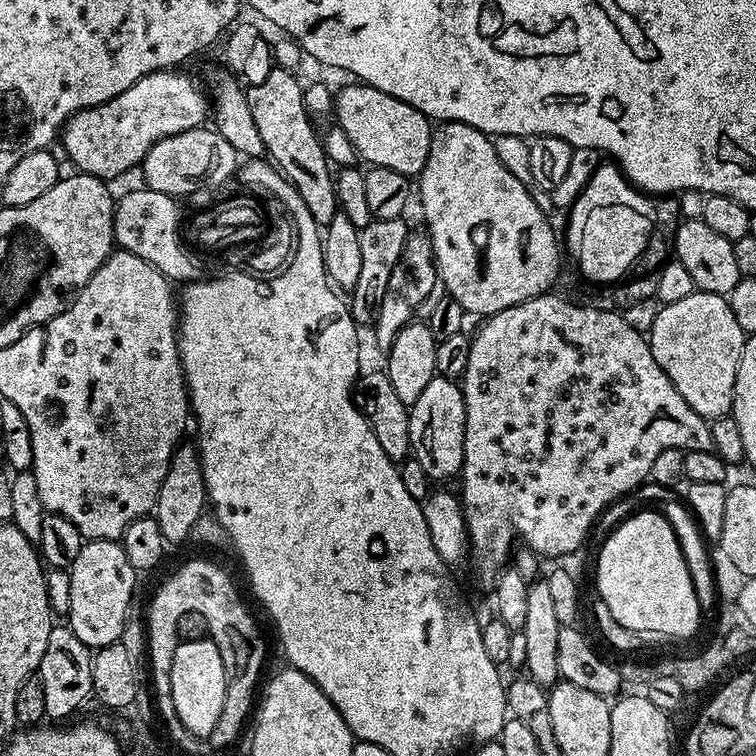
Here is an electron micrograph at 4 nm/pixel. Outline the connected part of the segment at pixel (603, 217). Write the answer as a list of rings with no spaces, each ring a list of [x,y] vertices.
[[[600,208],[600,212],[592,212],[588,224],[584,224],[580,256],[575,263],[586,279],[611,285],[633,271],[632,263],[647,250],[652,234],[654,224],[644,224],[644,216],[636,216],[636,212],[628,212],[628,208]]]

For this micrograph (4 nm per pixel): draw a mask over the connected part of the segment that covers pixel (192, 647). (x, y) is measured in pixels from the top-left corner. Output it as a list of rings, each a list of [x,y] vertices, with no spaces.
[[[184,638],[177,648],[171,649],[170,686],[174,694],[174,710],[182,726],[186,726],[190,734],[208,738],[211,737],[214,726],[218,726],[218,718],[224,709],[224,699],[228,693],[228,677],[218,646],[210,638],[203,639]]]

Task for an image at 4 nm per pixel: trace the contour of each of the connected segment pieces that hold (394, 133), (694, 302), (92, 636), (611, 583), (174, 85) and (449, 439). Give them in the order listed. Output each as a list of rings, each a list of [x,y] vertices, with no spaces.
[[[348,82],[341,92],[337,91],[334,96],[335,123],[346,130],[350,137],[352,147],[356,149],[359,159],[365,160],[365,165],[377,168],[389,168],[398,170],[398,174],[409,178],[419,177],[420,172],[426,166],[426,158],[430,154],[430,142],[432,141],[433,121],[422,115],[414,106],[394,98],[377,88],[363,82]]]
[[[695,291],[679,302],[663,305],[654,318],[652,331],[647,333],[646,339],[652,347],[654,362],[662,366],[666,378],[674,382],[674,390],[686,398],[686,402],[698,415],[711,422],[719,416],[727,416],[732,411],[734,398],[734,382],[738,374],[738,362],[744,349],[746,334],[742,326],[738,326],[738,318],[734,318],[734,310],[730,310],[727,299],[718,294]]]
[[[90,540],[84,543],[69,571],[70,608],[67,627],[89,650],[117,643],[128,624],[132,595],[136,592],[138,573],[130,566],[123,547],[115,540]]]
[[[659,511],[640,512],[629,520],[624,520],[608,536],[608,541],[600,548],[600,557],[596,560],[596,588],[599,599],[610,606],[610,614],[630,630],[642,630],[672,636],[692,636],[700,628],[702,611],[695,588],[691,582],[690,570],[683,560],[678,538],[670,522]]]
[[[165,70],[162,72],[152,72],[148,76],[143,76],[138,82],[134,82],[134,86],[130,86],[130,90],[122,90],[122,94],[118,94],[118,98],[110,98],[110,102],[102,102],[93,108],[84,108],[80,112],[75,112],[62,129],[62,143],[66,146],[66,154],[70,154],[72,164],[85,176],[98,176],[105,182],[112,182],[115,176],[120,176],[123,172],[128,172],[132,167],[143,165],[146,154],[152,146],[162,138],[166,138],[170,134],[182,134],[182,130],[190,130],[191,128],[201,127],[205,123],[204,119],[210,116],[210,100],[204,92],[191,80],[188,76],[183,76],[180,70]]]
[[[435,375],[418,394],[418,402],[410,406],[410,452],[426,470],[429,481],[459,477],[464,466],[464,435],[466,434],[466,406],[461,385]]]

